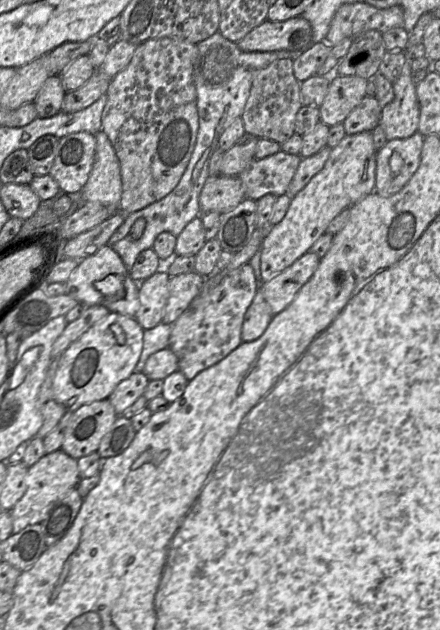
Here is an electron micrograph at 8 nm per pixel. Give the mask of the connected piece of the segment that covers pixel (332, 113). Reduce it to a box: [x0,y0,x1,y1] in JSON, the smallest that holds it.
[320,76,368,127]

